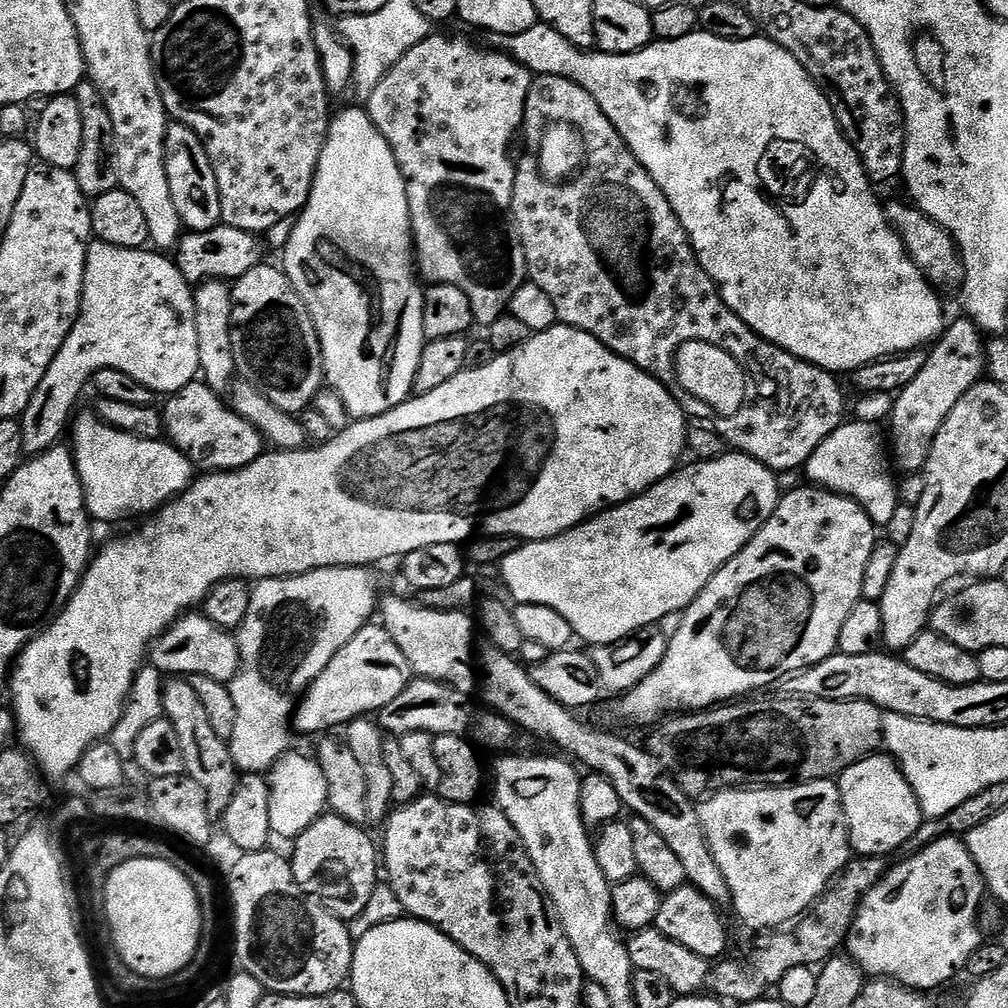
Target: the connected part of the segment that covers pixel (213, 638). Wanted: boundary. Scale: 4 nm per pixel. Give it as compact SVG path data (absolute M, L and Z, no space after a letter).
M192 610L174 621L152 643L150 664L163 674L179 674L184 678L209 676L228 684L240 672L240 645L229 629L219 628L214 622L210 622L208 616Z

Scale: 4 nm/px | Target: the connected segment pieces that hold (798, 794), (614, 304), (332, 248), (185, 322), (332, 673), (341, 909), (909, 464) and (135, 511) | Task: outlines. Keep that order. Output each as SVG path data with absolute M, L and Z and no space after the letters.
M835 779L831 780L805 780L791 786L741 786L739 788L726 788L723 792L711 793L699 805L702 826L706 830L706 838L710 842L710 850L726 878L732 891L734 909L748 924L753 924L753 929L779 928L795 921L812 907L814 901L828 888L828 883L840 873L848 864L853 855L851 838L848 832L847 816L844 813L843 799Z
M536 76L533 79L532 89L528 95L527 127L530 126L540 130L545 127L546 122L555 121L567 121L580 132L587 144L586 166L580 168L575 175L565 179L563 182L553 182L540 172L535 163L530 162L530 164L524 165L521 163L516 169L512 212L516 216L516 228L520 231L520 241L526 250L526 262L528 263L528 274L531 283L542 286L542 290L546 290L546 294L550 294L550 298L554 298L554 306L558 310L559 323L566 324L569 328L581 328L583 332L590 333L591 336L602 341L609 350L617 352L619 356L626 358L631 364L636 364L640 367L643 372L649 372L656 380L662 381L672 391L672 397L684 409L684 415L692 420L712 420L714 413L706 401L695 397L694 394L679 384L675 366L676 352L684 343L691 340L707 340L710 343L718 345L718 347L726 349L738 363L743 365L745 372L750 377L750 392L752 397L744 407L738 410L727 421L728 428L725 427L723 429L725 441L733 449L753 456L758 462L762 462L777 474L792 474L797 471L795 468L803 469L808 463L810 454L814 454L814 450L818 450L821 442L830 434L834 434L834 430L838 430L841 424L845 423L844 392L840 389L839 382L836 381L839 379L824 368L806 362L797 356L792 356L786 350L779 348L777 344L772 344L768 340L762 339L754 330L750 330L750 326L746 326L746 322L742 322L742 318L738 318L738 314L731 312L730 306L726 306L726 302L720 296L720 290L717 288L716 283L710 278L710 274L706 274L706 270L700 264L700 260L697 258L696 252L688 240L686 230L682 226L682 222L678 222L678 214L674 214L666 194L662 194L658 182L654 182L654 178L650 178L647 170L636 160L636 155L628 149L628 143L618 134L618 130L612 125L610 118L606 118L606 114L598 106L596 99L586 90L582 90L582 86L578 86L570 78Z
M363 107L348 108L331 117L310 198L303 212L295 217L282 256L282 270L294 290L298 290L318 330L327 383L346 402L349 417L368 420L394 410L409 399L426 343L425 289L420 288L414 263L412 219L404 175L388 139L376 129Z
M97 239L88 245L80 317L74 322L66 342L62 342L62 350L58 350L54 362L50 362L50 370L42 374L42 382L38 382L38 390L34 390L24 415L19 417L22 446L29 457L39 456L41 452L61 443L60 435L63 432L65 435L74 416L72 392L82 391L84 384L86 388L98 370L118 370L134 378L134 382L142 382L142 386L149 388L153 394L177 392L201 375L198 325L194 323L193 285L180 273L175 259L168 257L167 260L164 257L167 255L159 251L148 251L144 248L110 246Z
M369 622L334 654L330 666L326 666L297 703L295 729L299 733L324 732L320 734L331 733L328 732L331 728L343 729L354 719L379 713L381 708L390 706L413 678L410 662L406 662L406 654L402 654L398 642L379 623Z
M325 814L319 816L291 845L293 848L290 863L298 886L302 886L307 895L316 897L325 908L329 908L345 922L352 922L355 916L356 919L363 917L378 883L378 848L377 845L376 848L372 845L371 838L363 832L364 830L361 825L352 824L342 816Z
M963 319L956 320L953 324L951 321L945 327L940 339L931 345L928 361L926 366L922 366L918 378L914 378L914 382L900 389L895 397L897 400L892 408L890 452L894 457L895 467L899 471L901 468L901 473L919 472L927 465L934 438L938 430L942 430L942 422L946 422L950 410L958 406L958 398L962 398L966 390L981 383L985 375L985 333L980 331L975 320Z
M95 414L79 416L70 428L70 447L84 487L88 515L93 521L128 520L131 516L155 513L192 483L194 465L172 443L131 436Z

